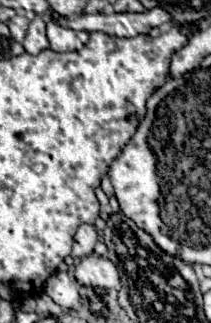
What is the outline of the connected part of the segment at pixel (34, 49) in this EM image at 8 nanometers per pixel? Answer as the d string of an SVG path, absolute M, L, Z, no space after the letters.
M34 17L34 21L30 23L28 35L26 35L22 45L24 45L26 53L30 53L30 55L38 55L40 51L50 49L48 39L46 39L46 23L42 21L42 17Z

